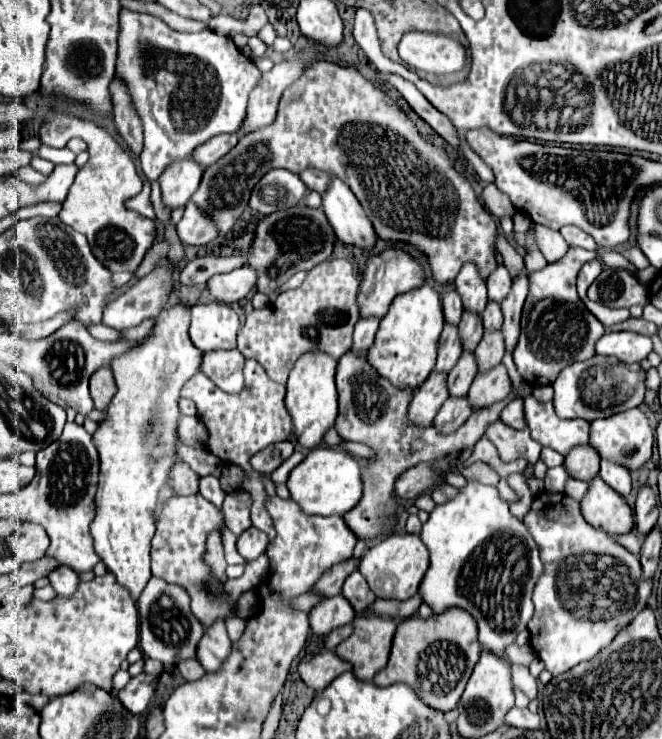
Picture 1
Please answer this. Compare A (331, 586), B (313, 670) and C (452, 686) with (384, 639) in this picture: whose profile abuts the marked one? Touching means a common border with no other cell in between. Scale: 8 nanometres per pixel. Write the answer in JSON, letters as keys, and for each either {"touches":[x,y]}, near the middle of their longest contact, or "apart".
{"A":"apart","B":{"touches":[343,659]},"C":{"touches":[389,652]}}

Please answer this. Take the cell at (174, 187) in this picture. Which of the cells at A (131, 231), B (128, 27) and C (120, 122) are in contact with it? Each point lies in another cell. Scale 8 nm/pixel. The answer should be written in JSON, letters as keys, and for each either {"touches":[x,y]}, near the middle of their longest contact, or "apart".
{"A":"apart","B":{"touches":[171,164]},"C":"apart"}

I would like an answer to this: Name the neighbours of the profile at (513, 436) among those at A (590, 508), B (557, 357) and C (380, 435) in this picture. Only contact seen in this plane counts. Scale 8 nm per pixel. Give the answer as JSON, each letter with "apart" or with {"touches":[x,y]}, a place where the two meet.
{"A":"apart","B":"apart","C":{"touches":[489,425]}}

